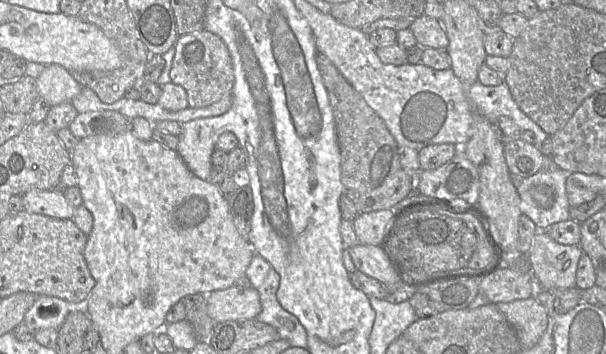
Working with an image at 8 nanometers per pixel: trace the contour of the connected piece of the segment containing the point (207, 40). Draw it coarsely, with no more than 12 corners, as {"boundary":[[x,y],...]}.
{"boundary":[[207,30],[178,36],[170,78],[190,108],[231,94],[226,44]]}

